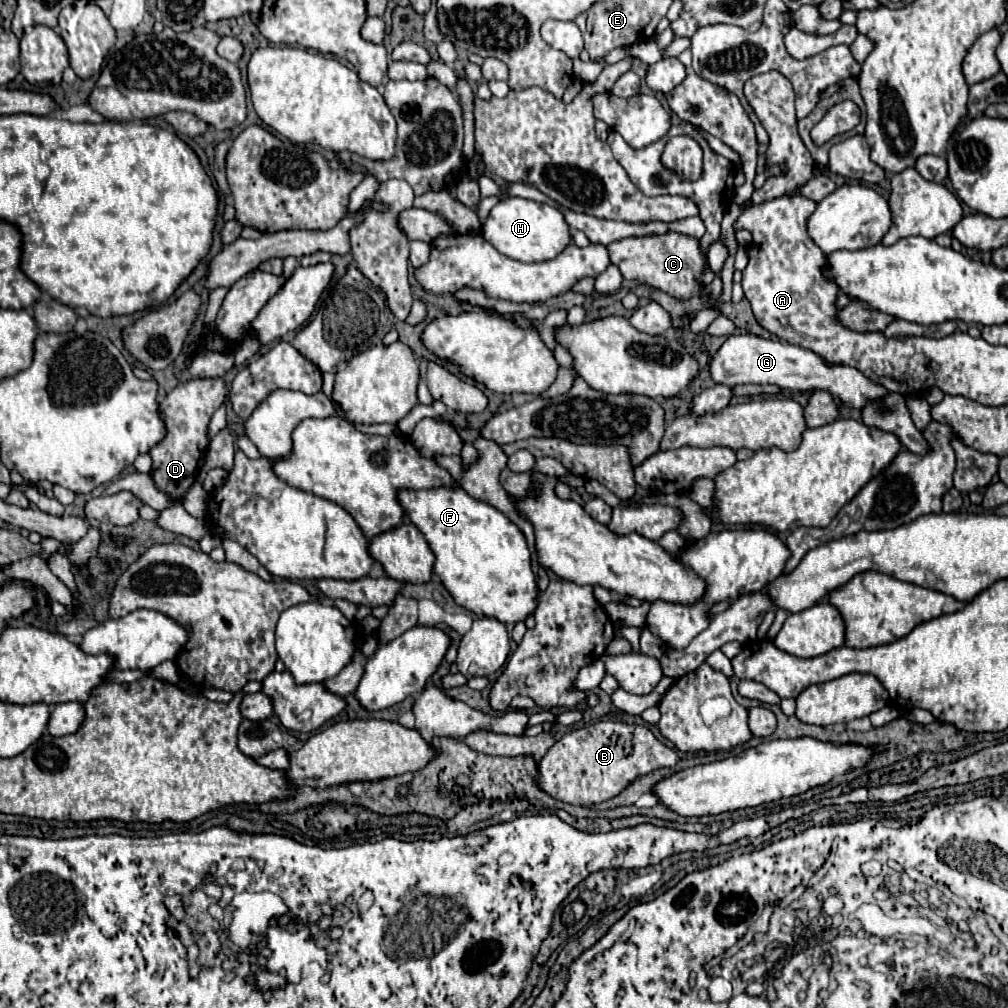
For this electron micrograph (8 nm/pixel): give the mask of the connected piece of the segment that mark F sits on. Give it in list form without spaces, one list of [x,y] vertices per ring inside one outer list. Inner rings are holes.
[[[433,488],[433,490],[401,490],[399,502],[407,516],[427,538],[437,560],[433,572],[441,576],[443,586],[451,592],[455,602],[477,616],[493,616],[505,624],[517,624],[533,614],[539,606],[539,586],[531,570],[531,552],[527,548],[527,538],[523,532],[497,508],[487,502],[471,498],[465,490],[453,488]]]

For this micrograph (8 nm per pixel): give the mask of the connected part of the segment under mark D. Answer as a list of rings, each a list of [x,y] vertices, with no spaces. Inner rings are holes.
[[[195,378],[189,382],[181,382],[167,398],[161,402],[161,414],[167,424],[167,436],[151,448],[153,458],[153,478],[155,484],[165,490],[173,500],[183,500],[189,486],[197,480],[197,474],[203,466],[209,438],[207,438],[207,424],[213,412],[225,402],[229,396],[229,386],[225,378]]]

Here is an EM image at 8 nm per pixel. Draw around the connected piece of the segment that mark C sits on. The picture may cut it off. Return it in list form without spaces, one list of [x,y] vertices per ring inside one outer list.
[[[665,232],[665,234],[651,234],[651,236],[633,236],[623,238],[607,246],[611,262],[621,270],[625,280],[637,280],[651,288],[657,288],[677,300],[697,298],[711,298],[705,292],[705,284],[699,280],[707,268],[707,256],[699,246],[699,240],[693,236],[685,236],[679,232]]]

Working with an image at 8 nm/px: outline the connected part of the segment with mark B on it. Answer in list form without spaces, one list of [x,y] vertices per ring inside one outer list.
[[[603,720],[585,724],[555,742],[549,754],[539,762],[539,786],[557,800],[591,806],[617,796],[637,776],[663,766],[675,766],[677,762],[677,752],[661,744],[649,728]]]

